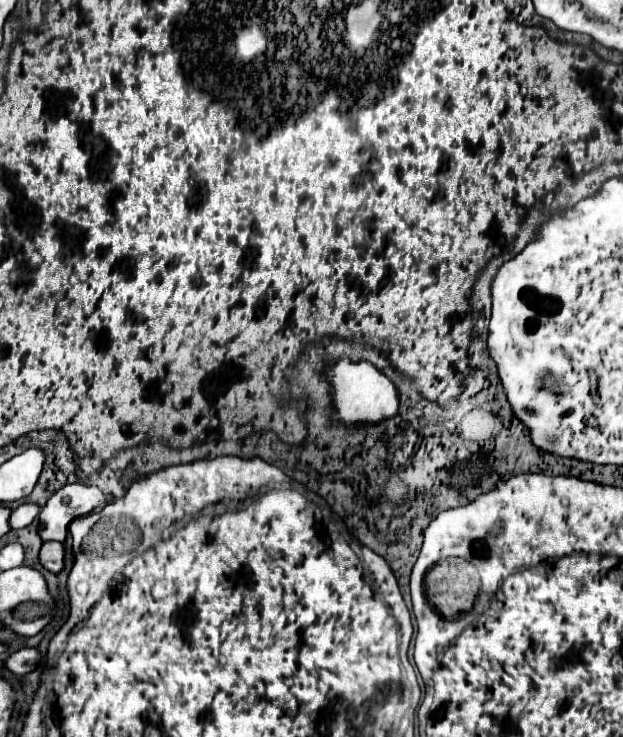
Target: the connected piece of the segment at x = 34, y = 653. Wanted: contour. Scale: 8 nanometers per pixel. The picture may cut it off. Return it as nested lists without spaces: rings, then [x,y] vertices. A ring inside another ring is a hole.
[[[26,647],[26,649],[20,649],[20,651],[12,653],[12,655],[8,657],[8,661],[6,661],[6,667],[8,667],[12,673],[16,673],[16,675],[28,675],[28,673],[32,673],[32,671],[38,667],[40,659],[42,659],[42,657],[40,657],[38,649]]]

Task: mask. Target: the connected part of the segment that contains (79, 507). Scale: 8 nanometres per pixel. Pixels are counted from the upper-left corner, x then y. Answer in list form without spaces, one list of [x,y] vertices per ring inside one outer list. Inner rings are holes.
[[[68,483],[52,495],[52,499],[42,507],[40,519],[40,537],[42,541],[66,541],[68,525],[76,517],[90,515],[100,501],[104,499],[102,491],[86,483]]]

